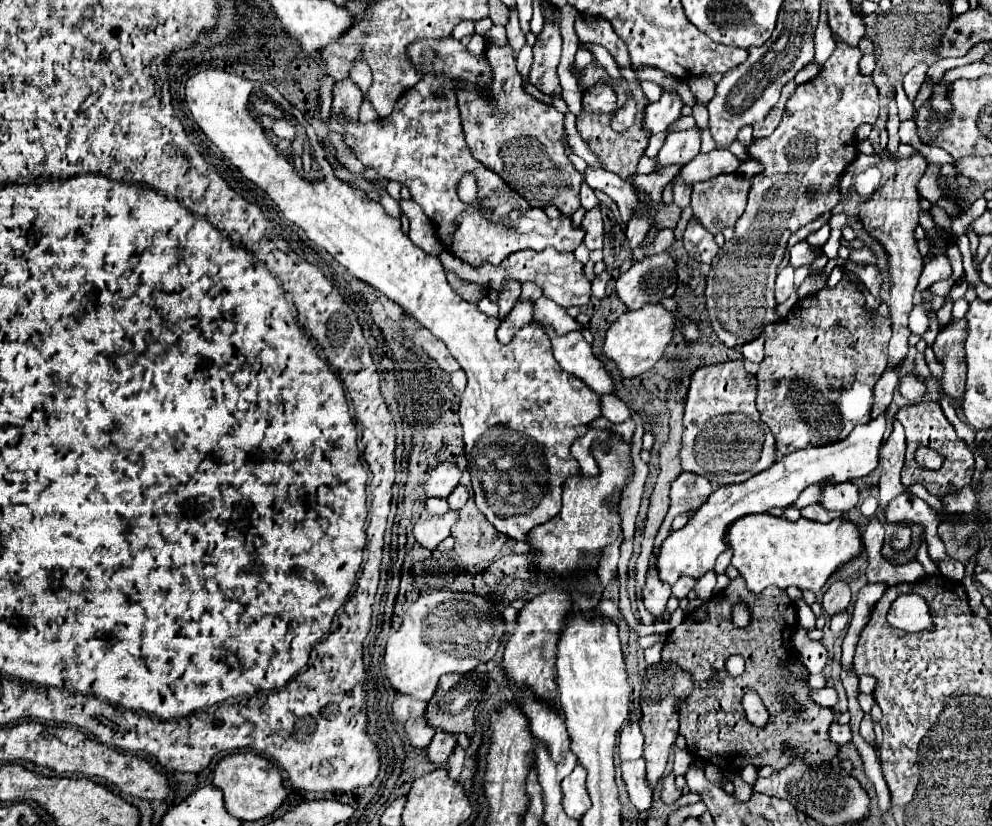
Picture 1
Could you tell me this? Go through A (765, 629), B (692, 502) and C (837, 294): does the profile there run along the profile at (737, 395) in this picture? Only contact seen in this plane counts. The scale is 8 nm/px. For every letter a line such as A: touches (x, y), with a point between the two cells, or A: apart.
A: apart
B: touches (698, 475)
C: touches (760, 415)

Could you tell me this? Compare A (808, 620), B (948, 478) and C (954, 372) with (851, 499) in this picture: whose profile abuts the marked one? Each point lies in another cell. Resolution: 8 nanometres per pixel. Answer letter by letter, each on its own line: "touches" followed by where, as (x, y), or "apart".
A: apart
B: apart
C: apart

